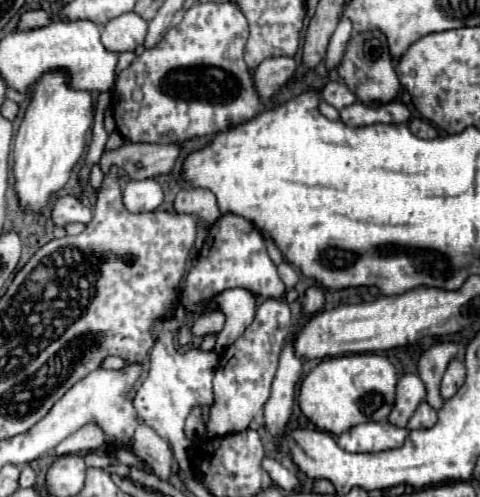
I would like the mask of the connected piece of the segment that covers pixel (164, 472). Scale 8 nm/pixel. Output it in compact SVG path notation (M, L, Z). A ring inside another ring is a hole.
M145 425L145 429L137 429L133 435L133 449L135 453L145 459L153 473L163 479L169 481L169 477L173 475L173 451L169 447L169 443L165 443L165 439L161 439L153 429Z

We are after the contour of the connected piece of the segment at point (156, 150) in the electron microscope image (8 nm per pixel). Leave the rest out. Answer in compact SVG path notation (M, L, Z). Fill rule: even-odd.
M125 143L119 149L107 151L101 157L103 171L111 165L123 167L127 179L149 179L167 175L175 169L181 155L181 145L151 145L151 143Z

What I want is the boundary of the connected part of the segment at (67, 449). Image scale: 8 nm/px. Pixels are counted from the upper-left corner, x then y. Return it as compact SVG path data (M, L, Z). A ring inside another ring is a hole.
M89 423L69 435L55 447L55 455L73 455L79 451L95 451L105 445L105 433L95 423Z

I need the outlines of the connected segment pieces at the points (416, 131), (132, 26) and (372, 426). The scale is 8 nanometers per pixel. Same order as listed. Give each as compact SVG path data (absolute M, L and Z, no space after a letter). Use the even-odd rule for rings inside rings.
M411 119L407 125L413 131L413 135L417 135L421 139L435 139L439 135L437 129L429 121L425 121L425 119Z
M129 11L121 17L111 19L103 27L101 41L107 51L125 53L125 51L135 51L139 45L143 45L145 33L147 33L147 21L143 21L137 13Z
M389 421L361 423L361 427L353 427L345 431L345 435L339 435L337 443L349 453L375 453L401 447L405 435L409 435L407 429L393 427Z

